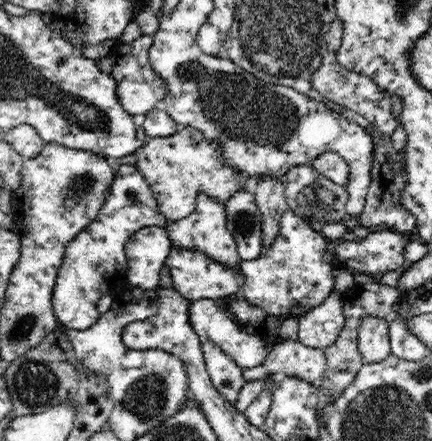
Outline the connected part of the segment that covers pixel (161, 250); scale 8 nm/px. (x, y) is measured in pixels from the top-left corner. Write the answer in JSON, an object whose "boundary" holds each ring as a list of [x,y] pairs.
{"boundary":[[[152,225],[134,232],[125,244],[128,266],[125,286],[142,290],[158,289],[160,272],[165,268],[172,247],[164,227]]]}

